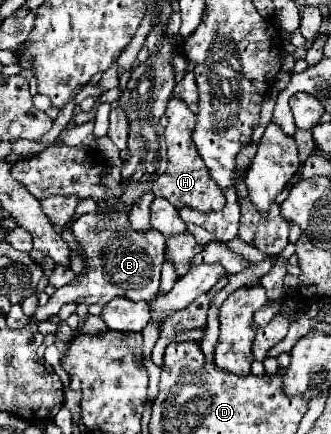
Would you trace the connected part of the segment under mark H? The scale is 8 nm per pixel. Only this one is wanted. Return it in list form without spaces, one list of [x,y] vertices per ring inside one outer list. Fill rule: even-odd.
[[[171,97],[165,109],[165,115],[169,119],[169,125],[165,129],[165,141],[167,141],[167,153],[169,153],[169,165],[165,173],[153,181],[153,193],[155,197],[167,199],[171,205],[187,205],[197,211],[219,211],[225,205],[223,191],[219,191],[219,185],[209,177],[209,169],[199,157],[195,143],[191,141],[191,133],[195,129],[195,115],[187,109],[183,99]]]

